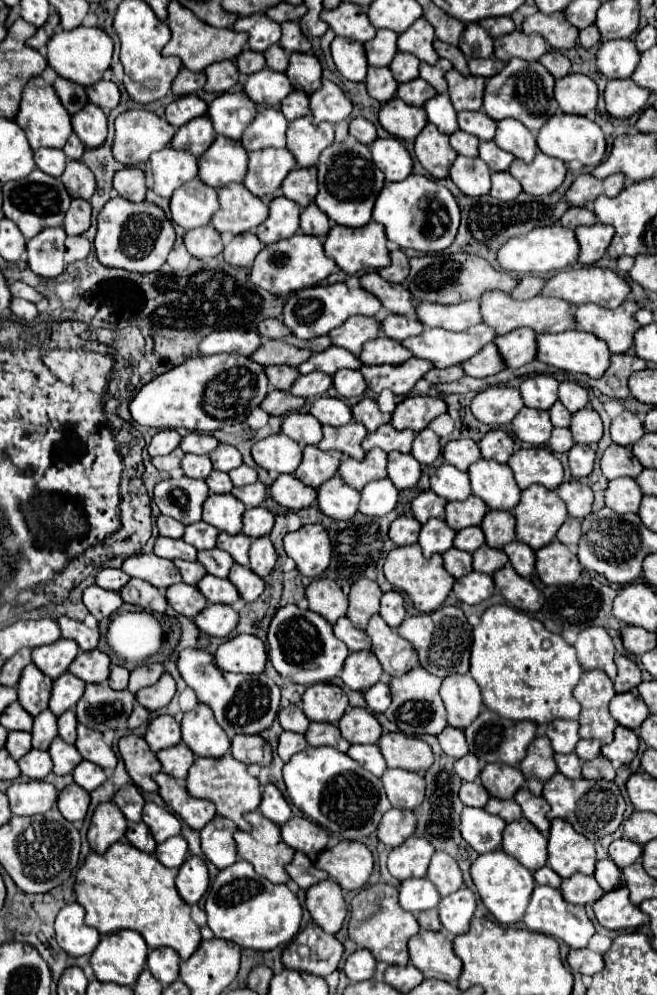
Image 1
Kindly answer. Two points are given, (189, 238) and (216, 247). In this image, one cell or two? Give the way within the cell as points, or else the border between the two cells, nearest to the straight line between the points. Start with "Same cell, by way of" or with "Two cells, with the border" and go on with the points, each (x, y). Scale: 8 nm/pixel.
Same cell, by way of (201, 248)

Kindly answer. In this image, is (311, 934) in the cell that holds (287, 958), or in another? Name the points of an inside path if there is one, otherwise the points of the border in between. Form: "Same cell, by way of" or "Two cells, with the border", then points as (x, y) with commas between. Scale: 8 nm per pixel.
Same cell, by way of (305, 934)

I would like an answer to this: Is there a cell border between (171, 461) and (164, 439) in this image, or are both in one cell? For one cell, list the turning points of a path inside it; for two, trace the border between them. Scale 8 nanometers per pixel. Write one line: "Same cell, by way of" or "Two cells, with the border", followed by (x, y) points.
Two cells, with the border (152, 458), (162, 455), (168, 455), (168, 453), (171, 453), (172, 451), (174, 451), (174, 449), (176, 449), (176, 447), (180, 446)

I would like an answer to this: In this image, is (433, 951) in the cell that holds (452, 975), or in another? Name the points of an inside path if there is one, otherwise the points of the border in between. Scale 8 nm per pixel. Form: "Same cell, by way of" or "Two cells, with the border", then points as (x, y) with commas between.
Same cell, by way of (441, 964)

